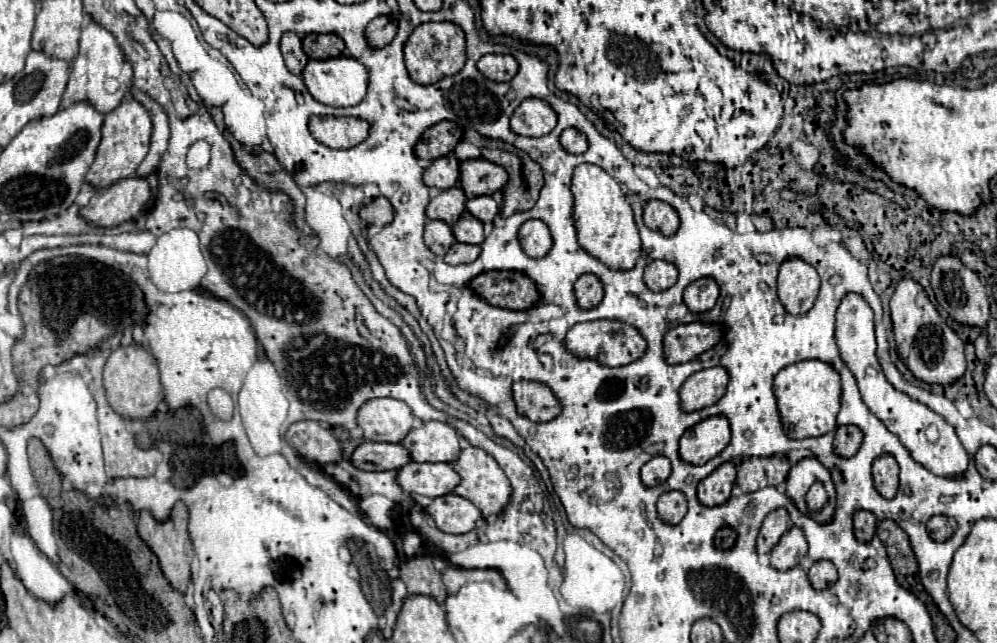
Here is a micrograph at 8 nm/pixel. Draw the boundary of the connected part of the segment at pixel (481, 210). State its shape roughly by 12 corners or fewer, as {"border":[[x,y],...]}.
{"border":[[476,196],[466,210],[482,222],[492,222],[500,206],[492,196]]}

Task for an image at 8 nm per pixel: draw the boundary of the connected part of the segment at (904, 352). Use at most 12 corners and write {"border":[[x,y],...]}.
{"border":[[916,280],[890,298],[898,354],[918,380],[966,370],[964,342]]}

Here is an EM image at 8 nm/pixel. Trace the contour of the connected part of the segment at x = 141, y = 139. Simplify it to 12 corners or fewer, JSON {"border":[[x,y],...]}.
{"border":[[134,98],[104,118],[86,182],[98,190],[134,176],[152,118]]}

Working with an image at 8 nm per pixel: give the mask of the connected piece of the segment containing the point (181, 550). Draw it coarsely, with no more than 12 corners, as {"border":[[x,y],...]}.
{"border":[[188,508],[158,522],[138,516],[138,534],[158,556],[164,576],[184,592],[190,578],[192,542]]}

